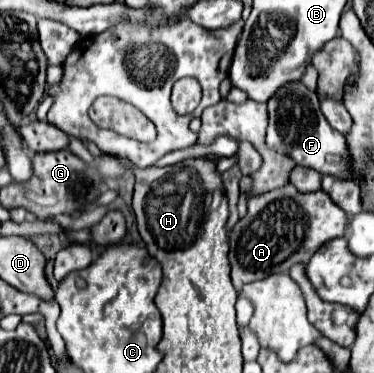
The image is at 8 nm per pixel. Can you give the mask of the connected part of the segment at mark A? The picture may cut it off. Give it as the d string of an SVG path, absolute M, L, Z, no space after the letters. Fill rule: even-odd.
M295 186L271 190L263 196L249 200L249 210L233 230L229 240L231 278L237 292L241 286L253 280L261 280L267 274L285 274L295 262L309 262L315 250L339 236L347 234L347 214L323 192L301 194Z

